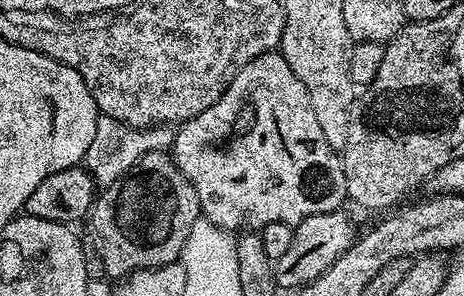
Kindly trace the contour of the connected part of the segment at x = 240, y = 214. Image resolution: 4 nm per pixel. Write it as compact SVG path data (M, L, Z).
M280 52L262 54L240 68L212 108L204 108L204 112L181 123L174 136L172 157L195 189L205 221L227 232L261 228L273 222L297 224L308 216L341 210L348 202L339 151L324 140L308 92Z

